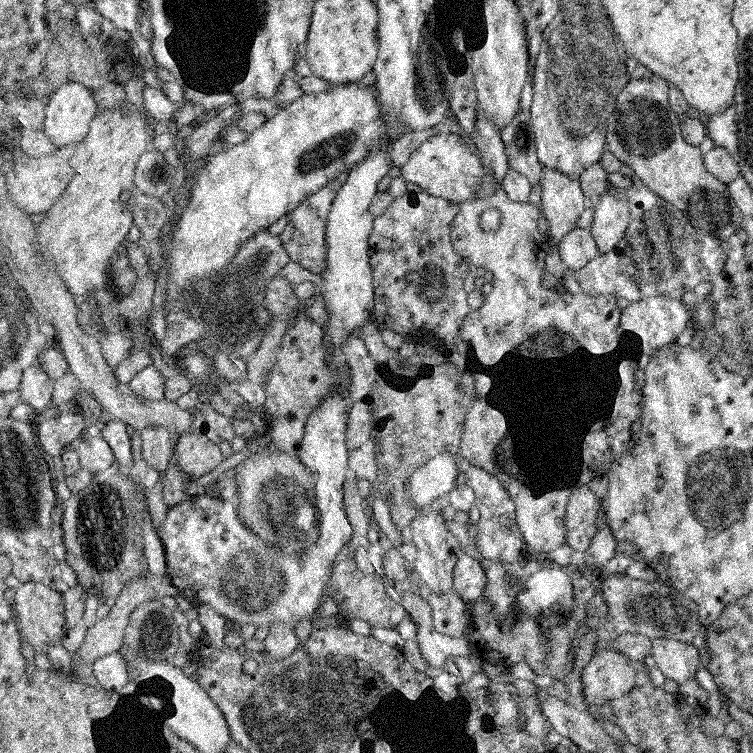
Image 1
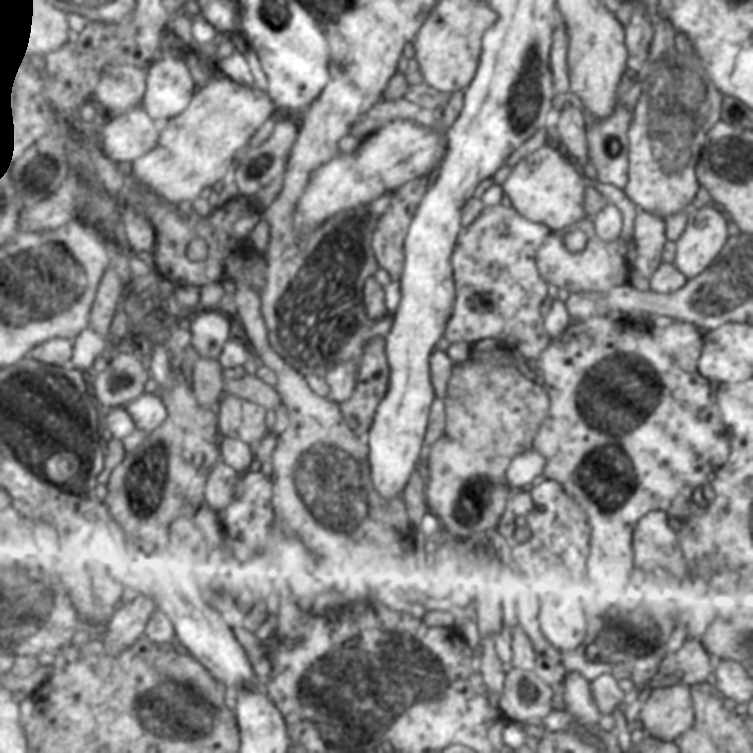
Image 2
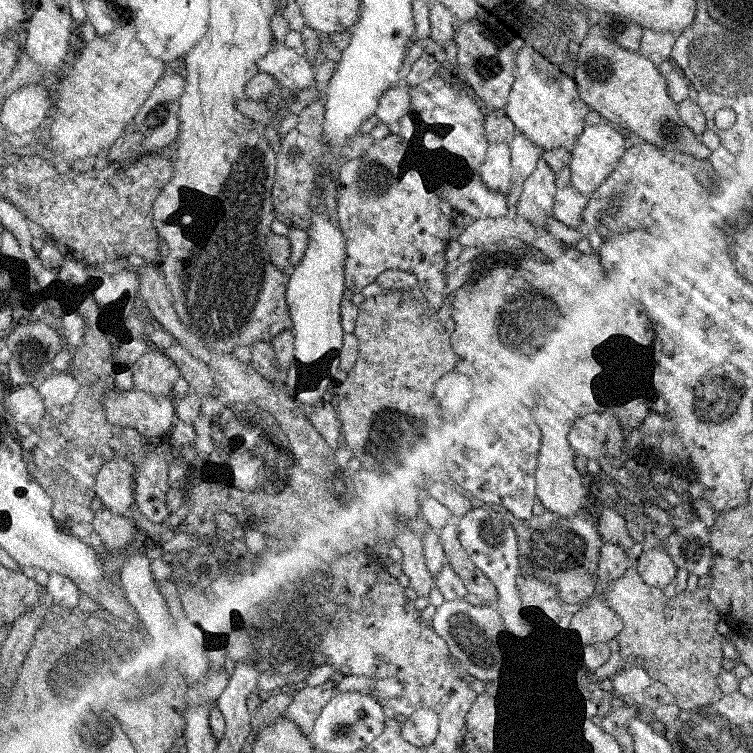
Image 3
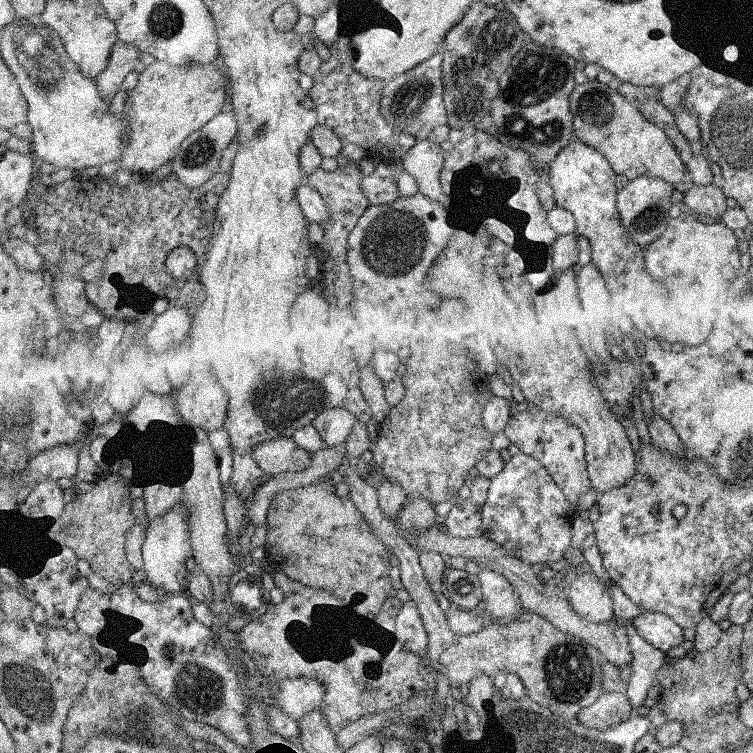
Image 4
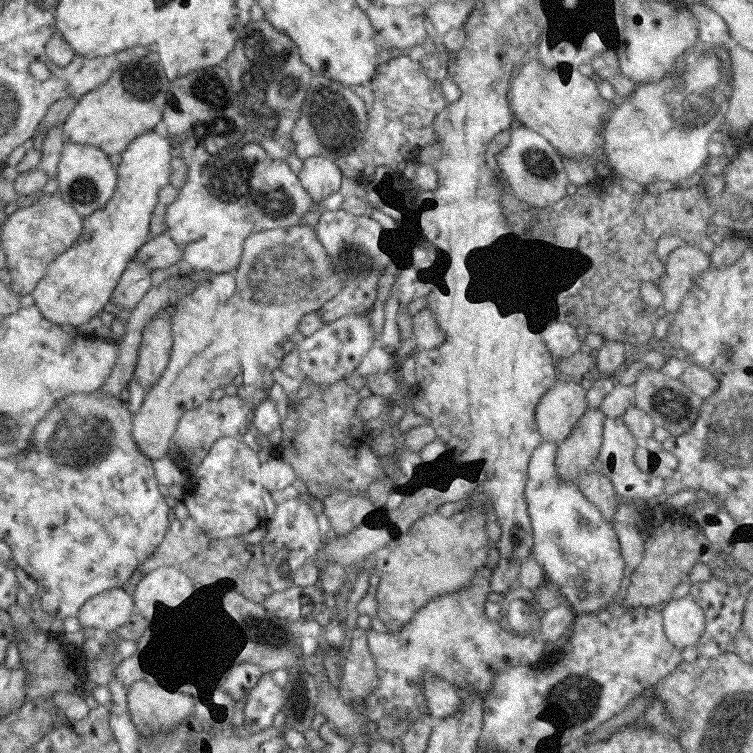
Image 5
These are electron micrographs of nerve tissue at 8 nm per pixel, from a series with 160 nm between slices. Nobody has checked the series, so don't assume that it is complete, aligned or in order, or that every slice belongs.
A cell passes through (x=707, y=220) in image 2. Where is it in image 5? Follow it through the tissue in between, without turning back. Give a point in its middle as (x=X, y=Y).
(x=84, y=178)

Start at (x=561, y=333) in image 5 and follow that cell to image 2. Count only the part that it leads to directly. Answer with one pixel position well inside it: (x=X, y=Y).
(x=211, y=331)

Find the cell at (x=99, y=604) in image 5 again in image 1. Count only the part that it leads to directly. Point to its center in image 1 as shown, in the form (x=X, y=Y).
(x=679, y=662)

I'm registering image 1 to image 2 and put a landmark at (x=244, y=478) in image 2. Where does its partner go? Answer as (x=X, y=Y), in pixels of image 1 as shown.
(x=200, y=510)

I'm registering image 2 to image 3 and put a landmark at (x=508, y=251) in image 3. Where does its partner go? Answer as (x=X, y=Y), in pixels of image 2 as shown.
(x=608, y=325)

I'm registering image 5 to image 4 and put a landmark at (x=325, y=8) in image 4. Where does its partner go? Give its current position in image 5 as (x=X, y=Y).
(x=421, y=26)

